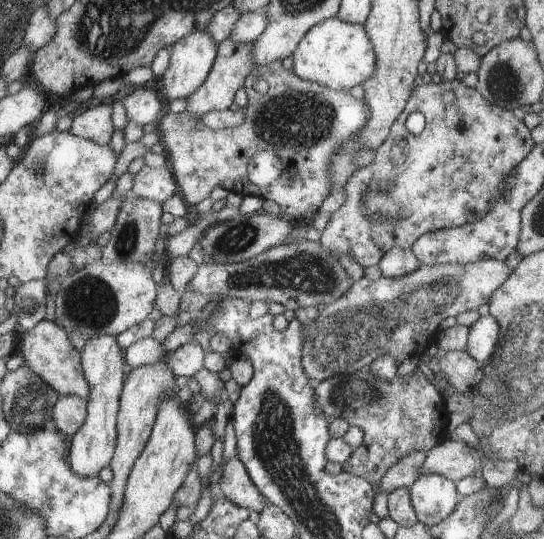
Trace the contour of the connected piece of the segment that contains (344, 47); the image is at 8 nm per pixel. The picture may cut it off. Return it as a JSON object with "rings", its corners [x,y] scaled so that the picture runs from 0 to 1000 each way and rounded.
{"rings":[[[619,30],[570,52],[548,80],[537,111],[537,134],[548,145],[636,171],[680,145],[691,122],[688,87],[669,46],[638,43]]]}

